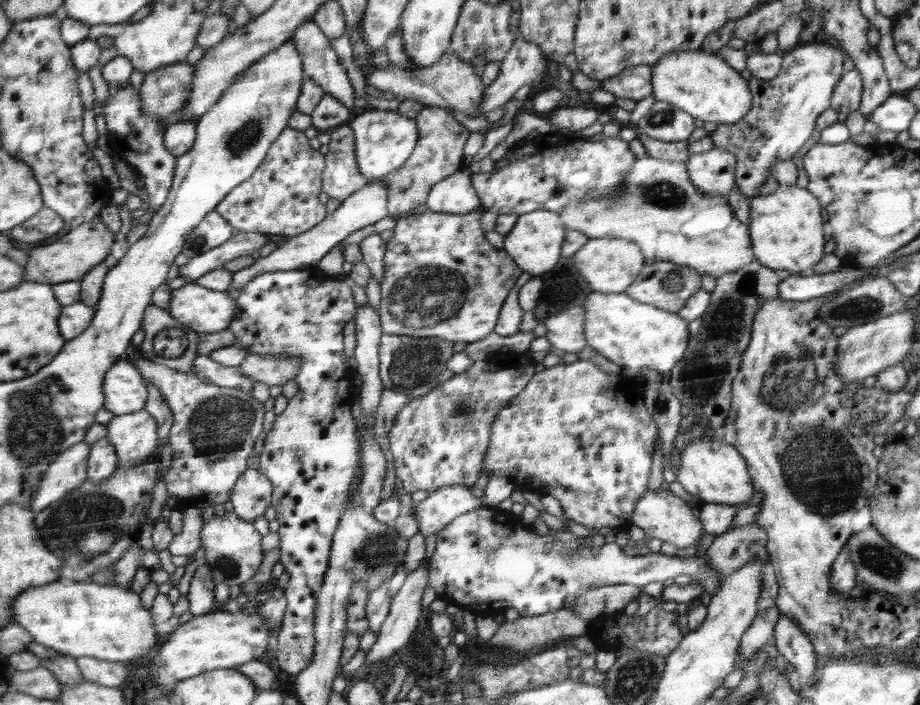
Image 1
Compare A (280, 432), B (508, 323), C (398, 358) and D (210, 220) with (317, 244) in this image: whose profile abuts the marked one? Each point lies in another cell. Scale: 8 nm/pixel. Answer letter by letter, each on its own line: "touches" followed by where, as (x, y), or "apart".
A: touches (275, 271)
B: apart
C: apart
D: apart

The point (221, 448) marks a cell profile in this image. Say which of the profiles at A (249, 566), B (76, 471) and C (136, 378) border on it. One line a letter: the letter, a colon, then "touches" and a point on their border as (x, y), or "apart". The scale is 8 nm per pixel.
A: touches (201, 533)
B: apart
C: touches (138, 370)

